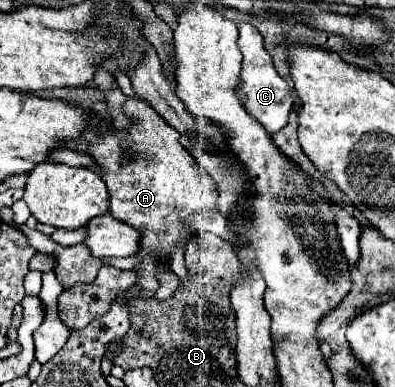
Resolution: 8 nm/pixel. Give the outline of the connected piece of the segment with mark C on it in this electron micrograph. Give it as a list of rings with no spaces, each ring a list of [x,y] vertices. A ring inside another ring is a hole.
[[[238,23],[238,31],[240,31],[238,47],[244,55],[244,63],[242,63],[240,87],[236,89],[236,95],[238,99],[242,99],[242,105],[250,117],[254,117],[270,135],[278,133],[288,123],[288,113],[292,109],[292,91],[286,85],[286,81],[276,73],[272,65],[272,57],[262,45],[260,31],[250,23]]]

